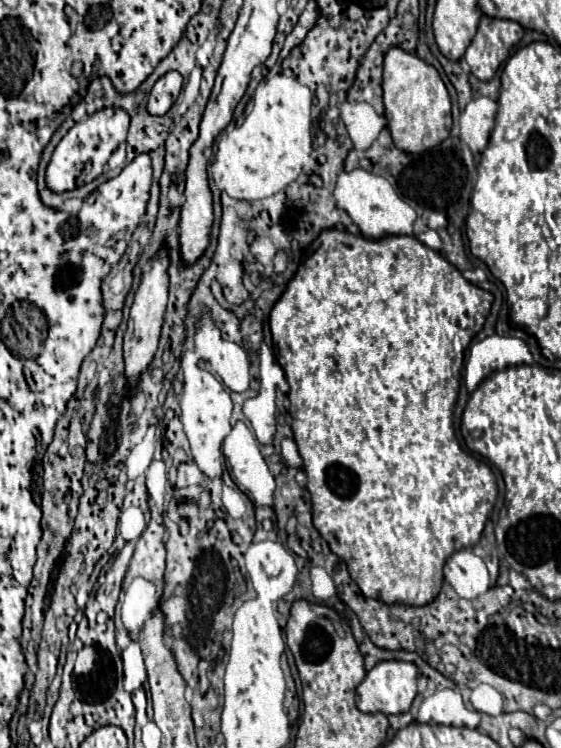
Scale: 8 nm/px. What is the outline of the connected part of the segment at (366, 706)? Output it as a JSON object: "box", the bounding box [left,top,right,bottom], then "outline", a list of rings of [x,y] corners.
{"box":[357,661,419,715],"outline":[[[381,661],[377,663],[357,687],[357,707],[363,713],[385,713],[385,715],[399,715],[407,713],[415,695],[417,695],[417,677],[419,669],[407,661]]]}

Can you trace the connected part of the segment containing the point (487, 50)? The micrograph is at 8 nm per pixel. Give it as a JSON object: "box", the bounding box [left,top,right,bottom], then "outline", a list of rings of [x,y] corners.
{"box":[465,15,523,81],"outline":[[[483,15],[477,35],[473,37],[465,61],[479,81],[491,81],[511,49],[521,41],[523,27],[515,21],[493,19]]]}

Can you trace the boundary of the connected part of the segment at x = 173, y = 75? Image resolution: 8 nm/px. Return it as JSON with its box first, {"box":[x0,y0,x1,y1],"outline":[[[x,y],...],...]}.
{"box":[147,71,183,115],"outline":[[[169,71],[165,73],[151,89],[149,93],[149,103],[147,103],[147,111],[151,115],[165,115],[171,105],[177,101],[179,93],[183,87],[183,77],[177,71]]]}

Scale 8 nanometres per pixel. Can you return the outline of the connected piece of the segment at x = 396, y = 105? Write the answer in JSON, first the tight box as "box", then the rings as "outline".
{"box":[383,47,451,155],"outline":[[[393,47],[385,55],[383,73],[383,103],[387,129],[393,137],[397,149],[419,155],[425,153],[449,137],[451,131],[451,99],[445,83],[441,81],[437,69],[427,65],[413,53]]]}

